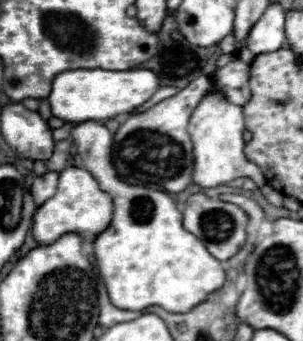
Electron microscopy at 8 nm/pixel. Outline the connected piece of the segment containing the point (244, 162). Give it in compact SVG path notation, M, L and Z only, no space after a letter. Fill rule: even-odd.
M218 91L208 93L198 107L194 109L188 133L194 143L194 171L192 181L204 189L212 189L224 183L230 183L238 177L250 177L258 187L266 185L266 179L262 171L256 167L256 163L250 163L244 155L244 115L242 107L228 103Z

